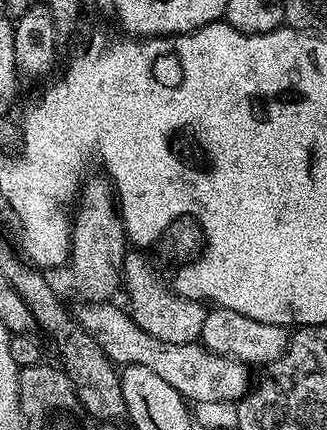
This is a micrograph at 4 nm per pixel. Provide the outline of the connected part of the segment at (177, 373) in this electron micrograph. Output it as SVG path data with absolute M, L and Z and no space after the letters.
M109 301L106 303L93 303L91 305L80 305L80 308L75 308L74 314L76 316L76 322L79 323L80 327L83 328L84 331L90 333L92 337L94 337L94 341L97 341L98 345L101 345L103 352L106 353L108 357L112 360L113 363L117 365L140 365L146 369L148 369L148 373L153 376L156 375L162 378L162 381L169 382L170 385L174 386L174 389L177 393L179 393L183 398L190 402L191 404L201 403L202 401L226 401L226 402L237 402L241 396L248 393L250 389L250 384L252 381L252 376L250 377L248 371L250 371L249 366L247 364L241 363L241 361L233 359L231 356L223 356L216 355L212 352L209 352L203 344L199 342L195 343L183 343L182 345L170 345L169 343L163 343L162 341L158 341L157 338L150 337L142 328L137 325L136 322L132 320L131 314L123 306L115 307L115 302Z

